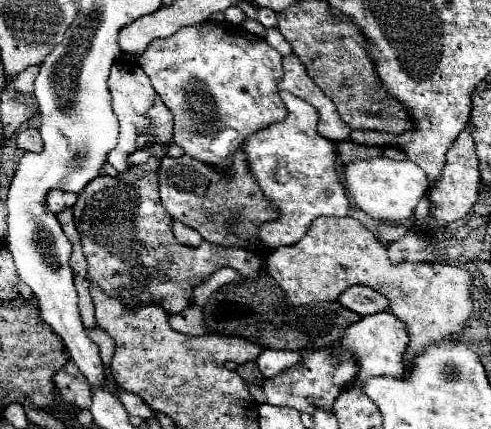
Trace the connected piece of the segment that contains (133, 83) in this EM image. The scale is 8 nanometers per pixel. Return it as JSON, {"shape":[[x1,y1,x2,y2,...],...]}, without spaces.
{"shape":[[115,64,111,68,111,76,109,76,109,90,111,90,111,106,113,112,119,120,119,142,117,146,107,154,107,162,113,164,119,172,127,170,127,156,131,152,135,152,135,136,137,136,137,128,139,126,147,126,147,120,143,120,143,114,151,108,153,98,155,98,155,90,151,88,149,78,145,76,145,72,135,66,135,64]]}

